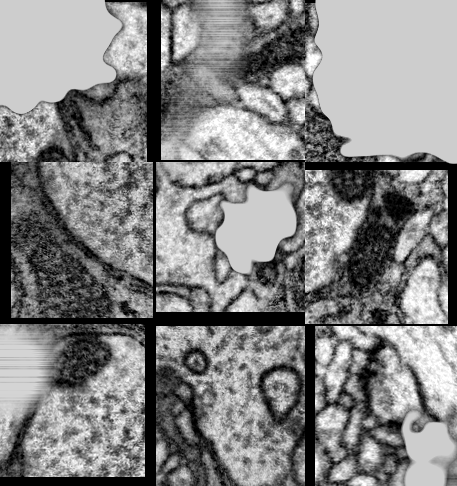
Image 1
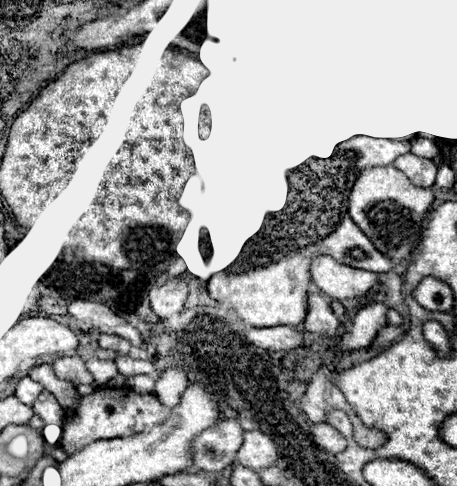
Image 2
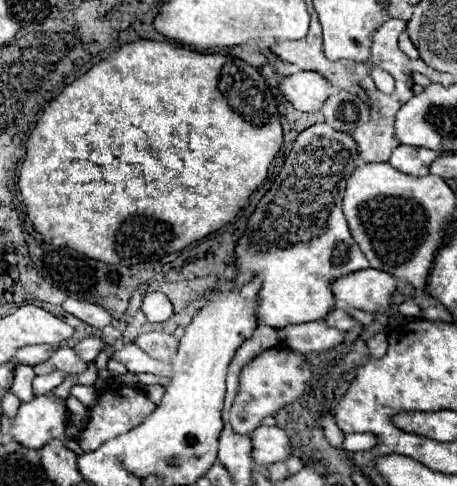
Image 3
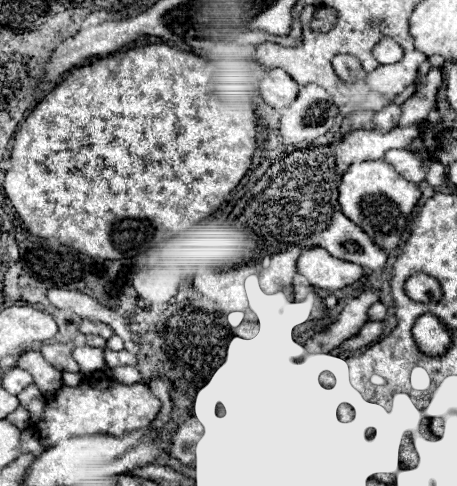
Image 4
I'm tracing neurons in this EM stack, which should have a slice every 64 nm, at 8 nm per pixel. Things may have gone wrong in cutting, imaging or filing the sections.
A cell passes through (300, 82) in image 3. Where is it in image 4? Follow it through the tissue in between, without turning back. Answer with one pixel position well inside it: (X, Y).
(278, 89)

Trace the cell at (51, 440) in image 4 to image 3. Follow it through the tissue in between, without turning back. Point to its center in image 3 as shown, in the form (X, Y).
(120, 408)

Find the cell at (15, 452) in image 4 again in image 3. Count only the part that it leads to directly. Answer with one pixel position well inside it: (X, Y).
(38, 421)

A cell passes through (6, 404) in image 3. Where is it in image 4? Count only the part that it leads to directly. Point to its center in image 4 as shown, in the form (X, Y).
(14, 381)

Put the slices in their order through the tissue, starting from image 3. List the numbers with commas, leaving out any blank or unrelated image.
3, 1, 2, 4

